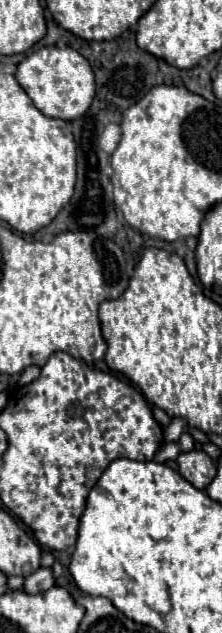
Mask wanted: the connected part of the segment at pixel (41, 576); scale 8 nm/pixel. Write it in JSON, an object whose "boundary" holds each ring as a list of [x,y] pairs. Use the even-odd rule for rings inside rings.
{"boundary":[[[40,568],[38,572],[30,574],[24,580],[24,592],[26,594],[40,594],[46,592],[54,586],[54,578],[52,578],[52,570],[50,568]]]}

